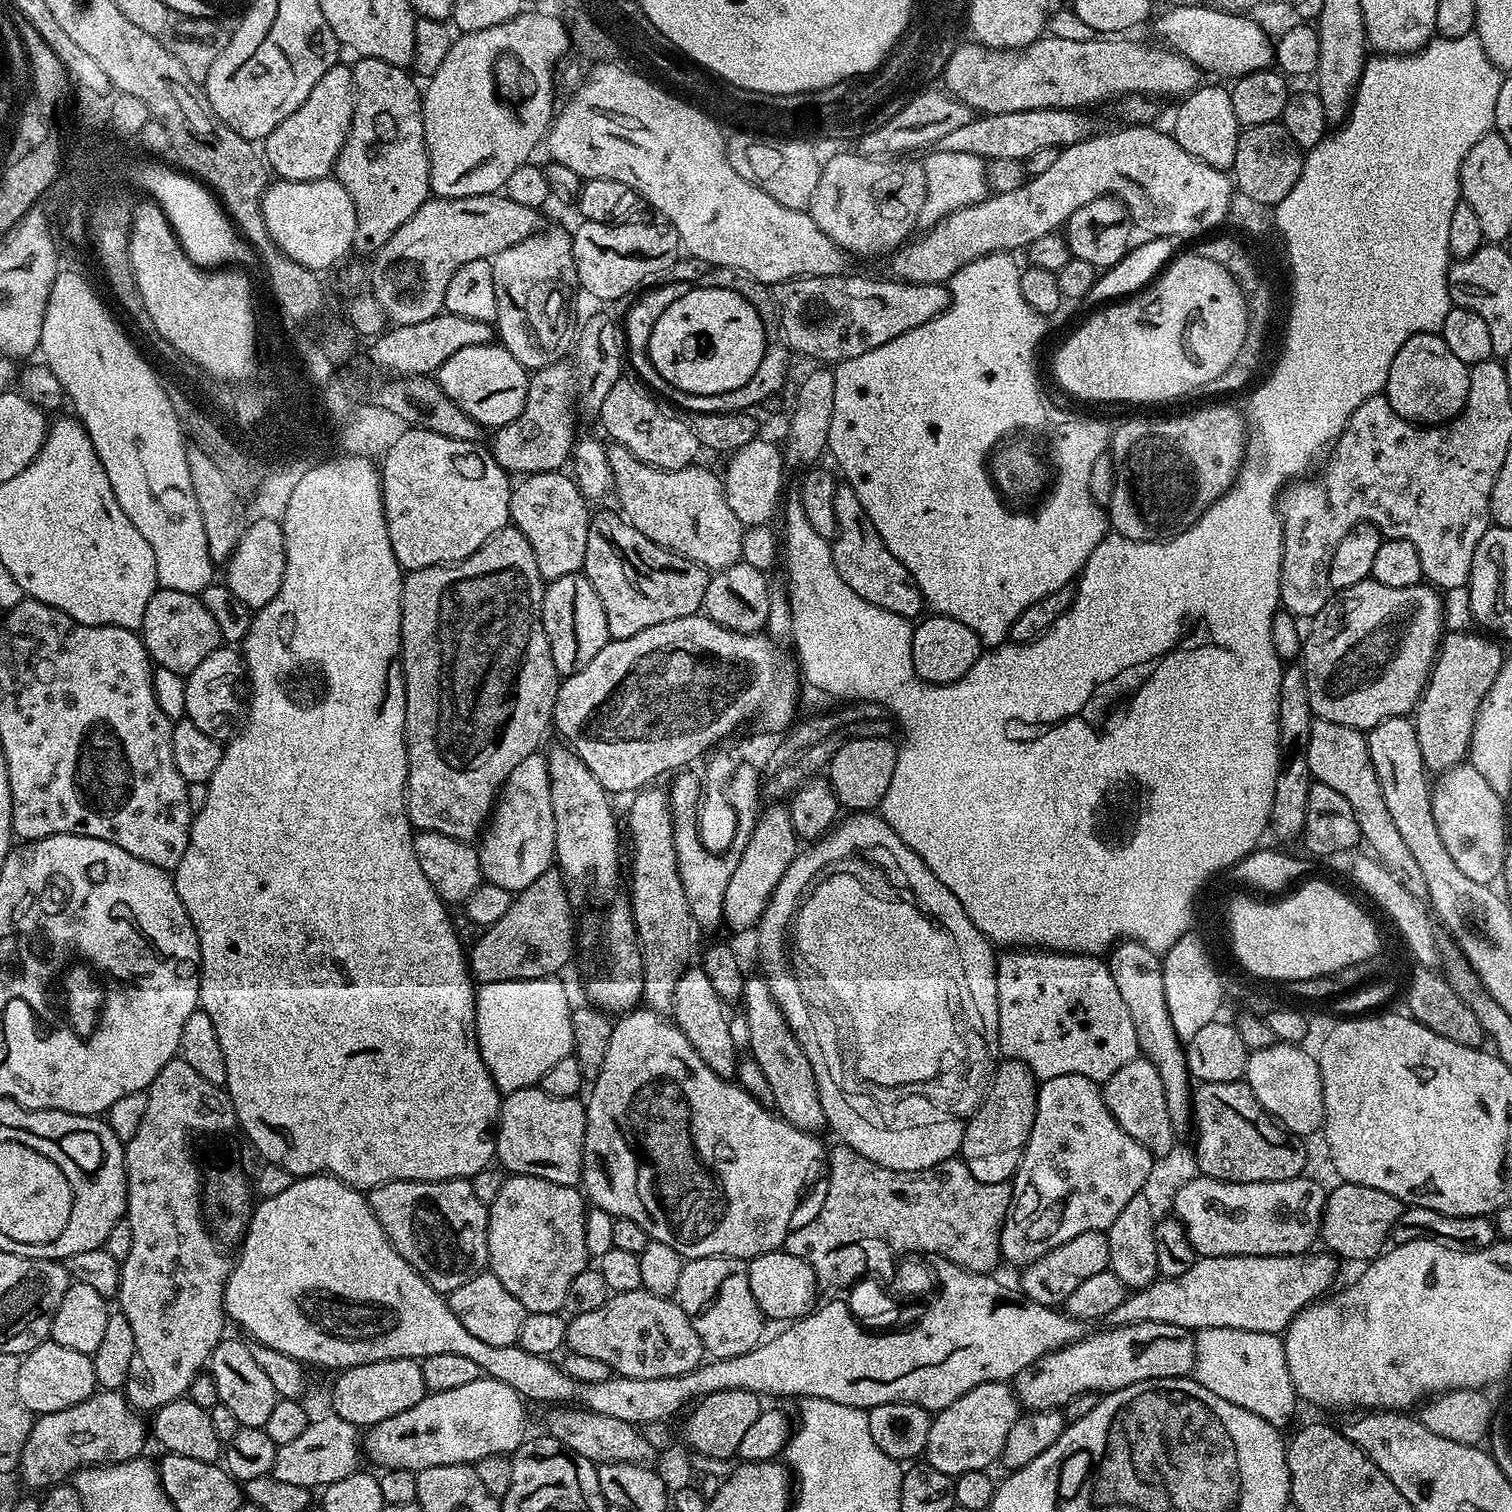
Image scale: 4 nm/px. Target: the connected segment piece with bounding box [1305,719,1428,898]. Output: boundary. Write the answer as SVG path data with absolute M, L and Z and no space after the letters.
M1313 719L1310 730L1309 746L1305 754L1308 760L1311 779L1318 784L1330 786L1330 790L1338 790L1346 802L1350 802L1350 810L1354 810L1354 818L1358 818L1360 835L1363 843L1369 844L1371 855L1383 864L1406 890L1417 898L1427 897L1426 878L1422 878L1422 870L1418 870L1418 862L1414 862L1406 842L1402 842L1402 834L1390 822L1390 810L1386 810L1386 802L1382 798L1382 786L1378 786L1378 774L1374 774L1374 762L1370 762L1368 737L1359 728L1338 726L1338 722L1326 722Z

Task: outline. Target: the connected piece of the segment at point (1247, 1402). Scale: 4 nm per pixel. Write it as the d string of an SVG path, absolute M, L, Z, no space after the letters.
M1202 1328L1195 1333L1196 1366L1194 1379L1210 1394L1234 1402L1266 1418L1270 1426L1284 1430L1296 1412L1298 1397L1290 1370L1286 1366L1286 1350L1283 1339L1275 1332L1255 1332L1254 1330L1234 1330L1233 1328Z

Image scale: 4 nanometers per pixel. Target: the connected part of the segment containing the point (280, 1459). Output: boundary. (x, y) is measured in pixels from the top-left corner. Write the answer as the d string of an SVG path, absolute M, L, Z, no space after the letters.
M327 1414L321 1420L313 1419L294 1442L279 1445L270 1473L278 1482L302 1486L309 1490L323 1490L330 1482L339 1482L346 1474L354 1474L361 1467L362 1432L350 1422Z

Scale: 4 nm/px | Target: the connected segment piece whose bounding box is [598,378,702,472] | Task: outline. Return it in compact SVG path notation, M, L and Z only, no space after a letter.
M621 378L610 386L610 394L602 402L598 419L608 431L608 440L621 444L634 458L638 458L651 468L661 468L667 472L677 472L689 467L696 455L702 452L701 444L690 427L679 415L671 416L660 409L655 395L639 379Z

